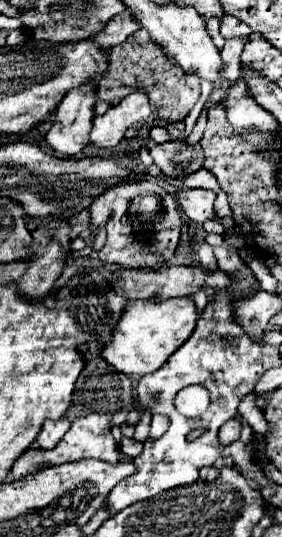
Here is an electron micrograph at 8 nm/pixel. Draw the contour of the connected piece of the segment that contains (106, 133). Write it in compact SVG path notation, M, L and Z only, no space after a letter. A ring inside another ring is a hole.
M137 89L125 99L121 99L117 105L109 107L105 115L95 115L91 129L91 143L103 149L115 147L133 123L151 115L153 105L149 103L149 95L145 93L145 89Z

